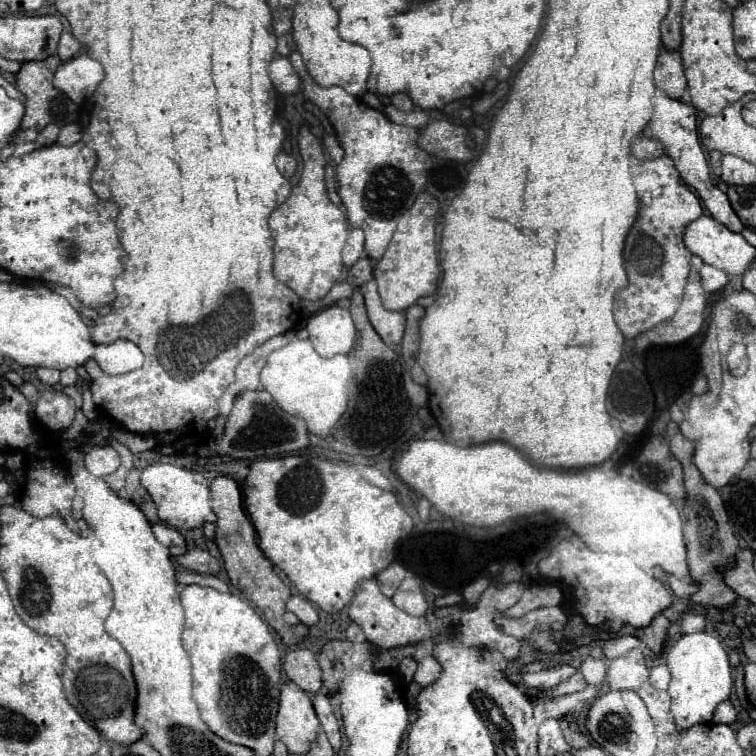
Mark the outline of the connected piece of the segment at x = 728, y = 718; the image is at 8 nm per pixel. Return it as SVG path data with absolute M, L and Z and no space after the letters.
M722 702L716 710L716 716L714 716L714 722L716 724L732 724L736 720L736 710L732 708L730 702Z

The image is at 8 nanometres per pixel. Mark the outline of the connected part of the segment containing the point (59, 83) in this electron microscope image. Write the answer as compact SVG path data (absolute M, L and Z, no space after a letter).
M80 52L58 68L54 74L54 88L64 92L72 102L80 104L84 98L90 98L94 94L102 78L102 64L90 58L86 52Z

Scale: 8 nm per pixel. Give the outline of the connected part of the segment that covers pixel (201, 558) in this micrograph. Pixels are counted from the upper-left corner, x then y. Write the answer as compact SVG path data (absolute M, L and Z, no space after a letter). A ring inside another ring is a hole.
M192 548L188 550L184 556L178 558L178 562L192 572L200 572L200 574L218 574L220 564L206 552L200 548Z

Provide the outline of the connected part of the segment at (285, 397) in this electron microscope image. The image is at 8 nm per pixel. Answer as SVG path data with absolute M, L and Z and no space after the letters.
M292 338L284 348L270 352L266 366L260 372L264 390L272 394L276 404L292 416L300 416L308 424L308 432L318 438L328 438L332 424L348 410L348 388L352 382L352 364L348 356L322 358L312 348L310 340Z

